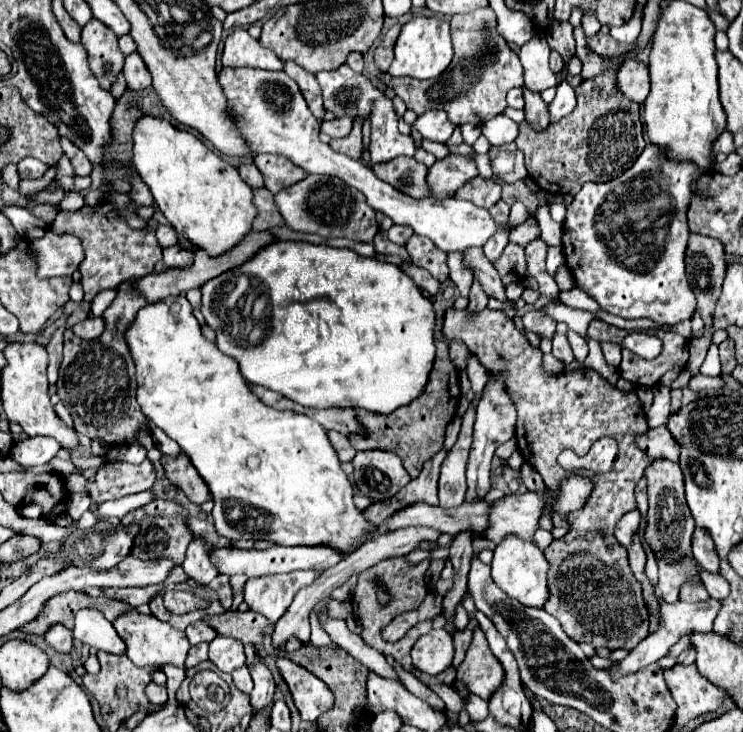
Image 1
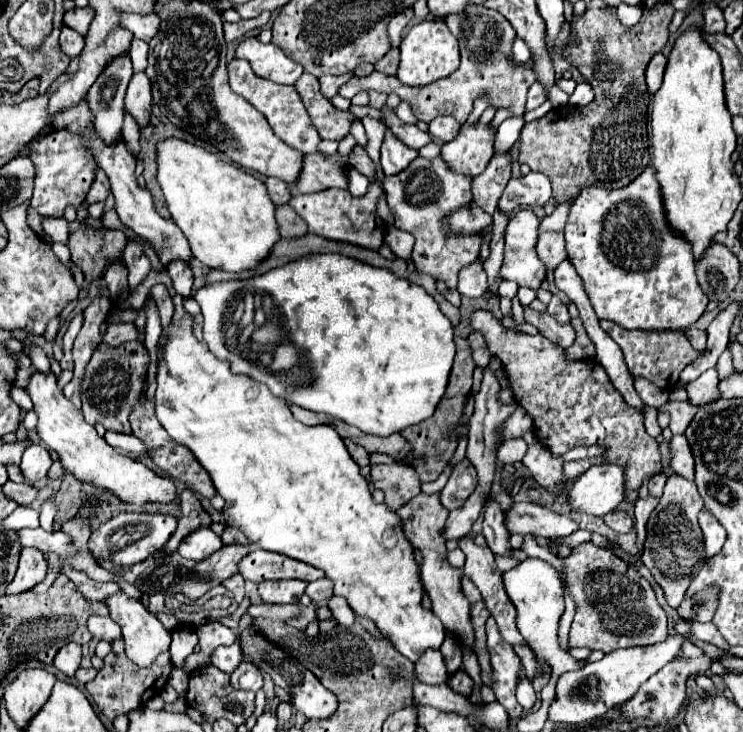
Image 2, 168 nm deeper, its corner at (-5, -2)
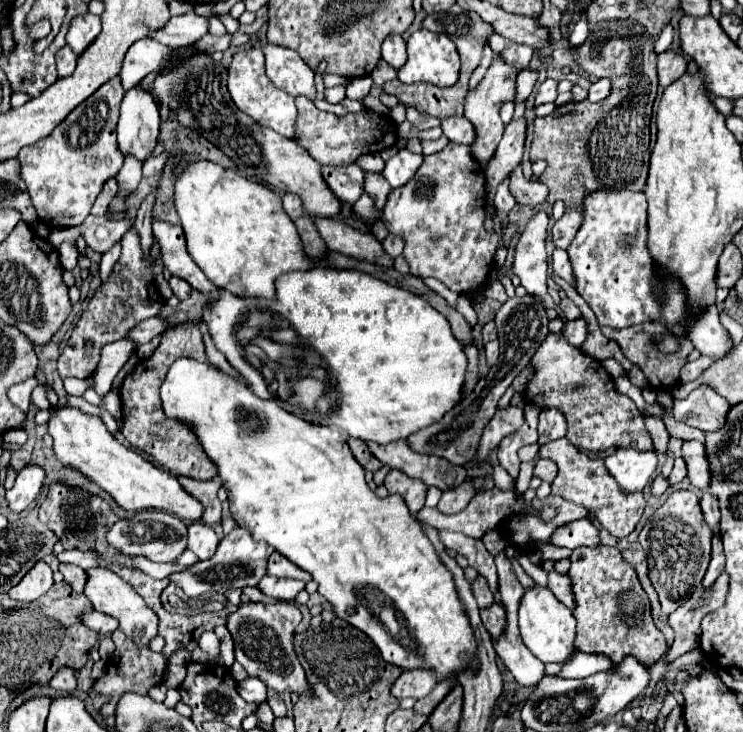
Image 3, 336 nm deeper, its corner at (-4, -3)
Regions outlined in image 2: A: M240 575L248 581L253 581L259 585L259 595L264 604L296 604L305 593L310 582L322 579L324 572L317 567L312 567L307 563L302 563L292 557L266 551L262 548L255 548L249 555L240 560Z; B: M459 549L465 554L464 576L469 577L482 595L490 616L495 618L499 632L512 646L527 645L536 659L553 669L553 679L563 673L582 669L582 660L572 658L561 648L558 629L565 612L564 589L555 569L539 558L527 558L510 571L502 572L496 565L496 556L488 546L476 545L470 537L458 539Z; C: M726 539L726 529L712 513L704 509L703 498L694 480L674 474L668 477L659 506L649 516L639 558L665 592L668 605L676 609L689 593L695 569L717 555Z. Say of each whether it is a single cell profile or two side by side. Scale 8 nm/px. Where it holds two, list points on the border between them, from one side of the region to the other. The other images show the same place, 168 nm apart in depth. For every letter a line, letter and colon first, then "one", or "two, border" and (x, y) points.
A: two, border (308, 583), (300, 579), (288, 578), (268, 579), (258, 584)
B: two, border (502, 572), (503, 588), (516, 611), (515, 626), (526, 644)
C: two, border (703, 508), (697, 514), (697, 522), (701, 529), (707, 558)

